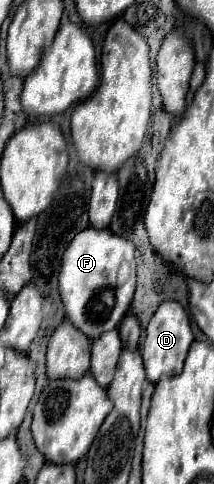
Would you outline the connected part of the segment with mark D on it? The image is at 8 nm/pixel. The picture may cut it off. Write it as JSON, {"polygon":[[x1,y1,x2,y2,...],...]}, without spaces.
{"polygon":[[175,300,163,302,157,308,157,312,153,314,151,322,147,324,145,342,141,346,141,356,143,356,145,368,147,368,147,380,157,384,161,376,177,376,177,374,181,374,185,356,187,356,189,346,191,346,193,340,195,340,195,336,193,336,191,320,189,320,185,308]]}

